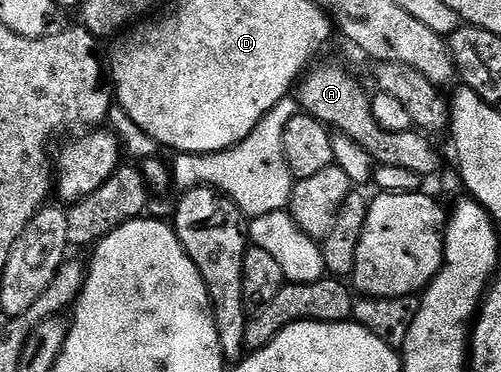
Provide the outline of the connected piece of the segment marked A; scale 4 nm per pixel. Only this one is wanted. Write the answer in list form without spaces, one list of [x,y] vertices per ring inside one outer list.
[[[315,65],[305,71],[304,77],[296,86],[296,101],[305,113],[329,126],[331,131],[340,132],[350,137],[370,154],[378,166],[388,168],[404,168],[407,172],[416,172],[422,179],[429,179],[429,174],[437,175],[438,154],[425,133],[417,129],[408,132],[388,132],[376,124],[376,116],[372,116],[370,107],[371,95],[349,74],[338,66]]]

